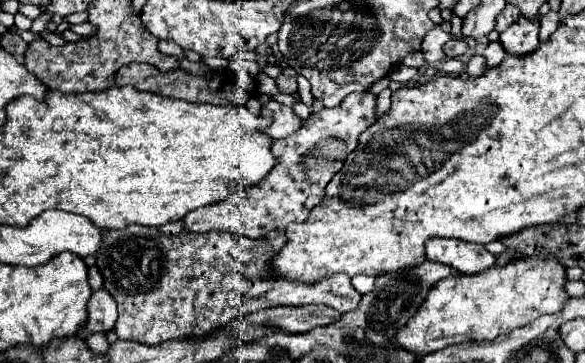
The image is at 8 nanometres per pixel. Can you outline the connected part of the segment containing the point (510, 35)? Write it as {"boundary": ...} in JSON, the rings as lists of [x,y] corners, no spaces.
{"boundary":[[[519,16],[515,24],[501,32],[499,42],[509,54],[529,54],[539,46],[539,22]]]}

